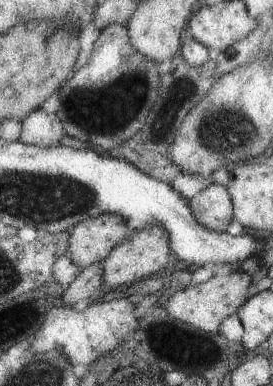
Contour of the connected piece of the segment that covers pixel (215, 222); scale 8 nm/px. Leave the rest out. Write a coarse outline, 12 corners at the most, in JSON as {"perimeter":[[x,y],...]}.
{"perimeter":[[210,183],[188,200],[194,221],[224,232],[232,220],[225,186]]}

